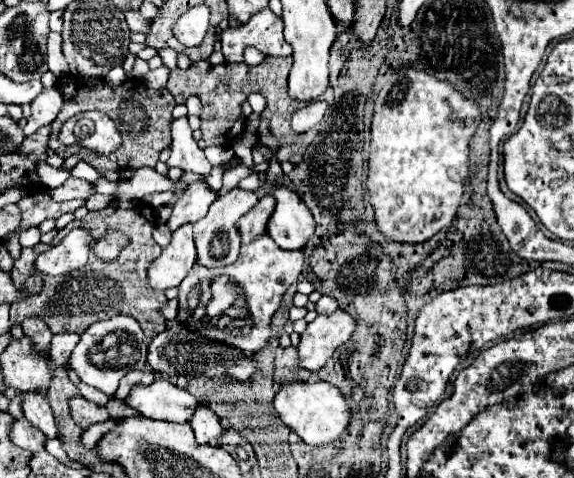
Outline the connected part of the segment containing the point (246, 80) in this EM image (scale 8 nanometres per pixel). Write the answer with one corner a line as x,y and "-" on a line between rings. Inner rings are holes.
292,56
266,58
258,66
248,66
248,64
220,64
212,66
208,60
196,62
187,70
176,68
172,70
166,88
174,96
176,104
184,104
190,96
197,96
202,100
202,140
206,144
220,144
226,146
230,142
230,132
234,124
234,136
238,138
244,132
244,116
242,116
241,104
246,100
246,96
252,93
260,93
266,100
274,100
274,108
290,108
290,98
287,92
288,72
293,63
-
270,88
280,88
280,92
270,92

